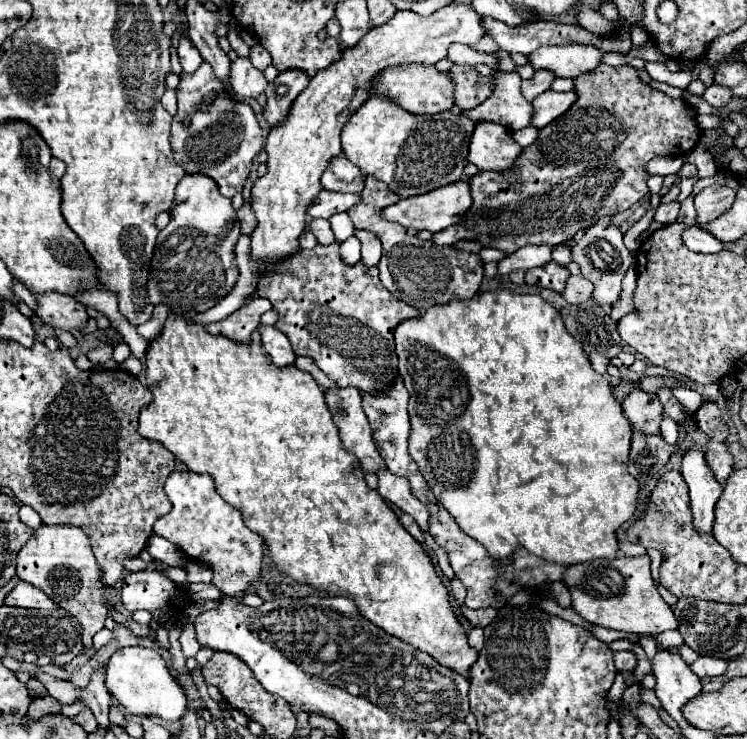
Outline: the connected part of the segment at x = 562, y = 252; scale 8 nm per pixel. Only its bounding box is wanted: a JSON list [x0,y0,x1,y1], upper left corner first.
[553,244,571,264]

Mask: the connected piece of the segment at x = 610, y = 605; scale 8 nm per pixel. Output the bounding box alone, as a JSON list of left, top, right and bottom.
[563,556,677,634]

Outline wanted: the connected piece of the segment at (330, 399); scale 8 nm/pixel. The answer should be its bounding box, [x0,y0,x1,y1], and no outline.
[325,386,385,474]

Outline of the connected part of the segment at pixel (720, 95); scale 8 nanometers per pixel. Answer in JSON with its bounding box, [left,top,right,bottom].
[703,84,731,108]

